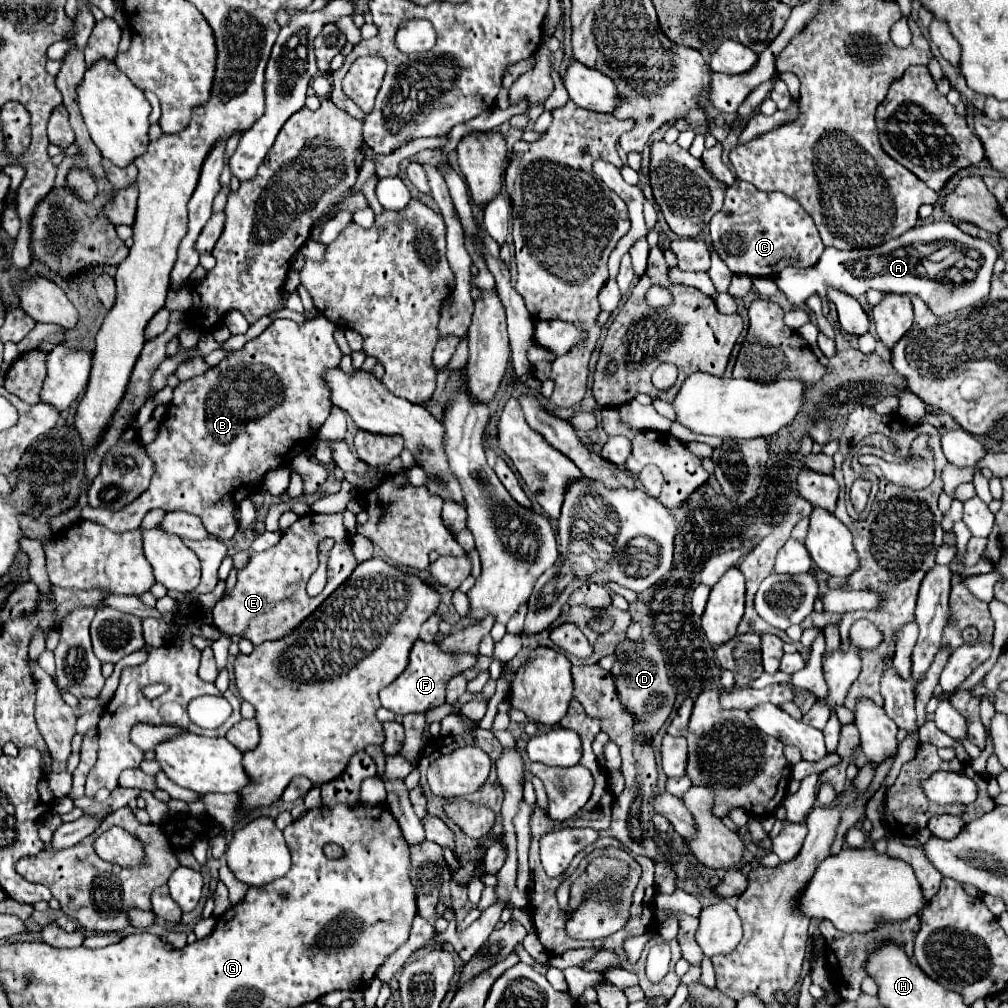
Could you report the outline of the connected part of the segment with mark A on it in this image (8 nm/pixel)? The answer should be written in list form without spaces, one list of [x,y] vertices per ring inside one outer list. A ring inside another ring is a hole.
[[[938,221],[938,223],[928,223],[910,229],[908,233],[890,239],[888,243],[874,247],[874,249],[852,249],[852,251],[838,251],[838,249],[824,249],[820,261],[812,269],[794,269],[788,267],[776,277],[778,289],[782,289],[788,297],[788,301],[798,307],[802,305],[808,297],[818,295],[822,301],[822,307],[828,309],[828,289],[836,289],[840,293],[846,293],[850,297],[862,297],[866,291],[876,289],[880,293],[898,293],[898,295],[918,295],[932,313],[936,315],[946,315],[952,311],[960,311],[964,307],[972,307],[978,301],[984,301],[990,291],[990,277],[992,277],[992,265],[998,257],[998,251],[988,243],[986,239],[966,235],[960,231],[954,223],[950,221]],[[930,243],[964,243],[964,245],[986,245],[986,255],[978,253],[980,257],[974,261],[974,267],[968,269],[966,273],[960,269],[960,277],[936,277],[930,279],[926,269],[920,265],[920,253],[918,245],[930,245]]]

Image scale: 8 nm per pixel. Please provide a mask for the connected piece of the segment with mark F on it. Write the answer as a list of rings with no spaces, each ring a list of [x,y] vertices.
[[[416,641],[416,645],[412,647],[410,665],[406,667],[406,671],[398,679],[394,679],[392,685],[380,691],[382,707],[396,715],[408,715],[408,713],[424,713],[432,707],[444,705],[448,681],[460,675],[462,671],[472,669],[476,665],[476,659],[478,659],[478,653],[448,653],[434,643]]]

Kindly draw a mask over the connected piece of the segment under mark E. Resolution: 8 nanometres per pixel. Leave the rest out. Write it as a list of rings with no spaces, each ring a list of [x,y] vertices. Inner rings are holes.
[[[306,513],[300,517],[280,539],[280,543],[264,553],[254,553],[246,569],[238,571],[238,581],[230,595],[224,595],[214,607],[214,627],[226,635],[240,635],[252,645],[260,645],[264,641],[284,639],[300,625],[300,621],[308,619],[316,607],[338,587],[342,585],[358,561],[352,555],[350,537],[342,525],[342,513]],[[322,539],[334,539],[332,549],[328,551],[328,583],[324,591],[310,599],[306,595],[306,583],[310,575],[318,569],[318,543]]]

